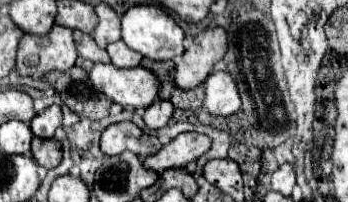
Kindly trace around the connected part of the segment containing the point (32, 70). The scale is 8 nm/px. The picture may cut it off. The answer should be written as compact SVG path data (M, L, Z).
M54 24L44 36L24 34L18 46L16 70L22 76L44 76L52 70L70 70L76 58L72 30Z

